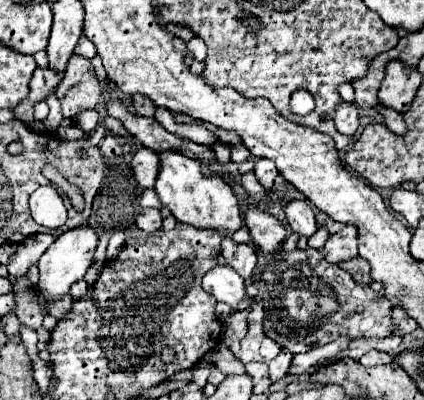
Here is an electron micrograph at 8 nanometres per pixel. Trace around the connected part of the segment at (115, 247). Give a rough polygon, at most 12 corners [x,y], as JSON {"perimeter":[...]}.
{"perimeter":[[115,230],[109,246],[107,260],[117,258],[125,246],[123,230]]}

